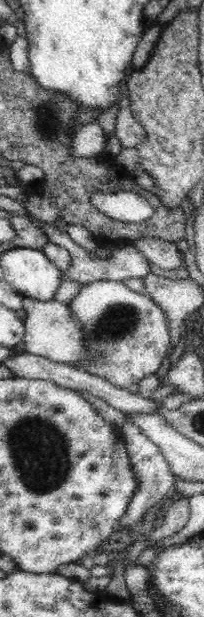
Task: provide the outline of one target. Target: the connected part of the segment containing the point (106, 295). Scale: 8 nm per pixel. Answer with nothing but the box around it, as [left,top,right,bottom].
[69,281,169,389]

